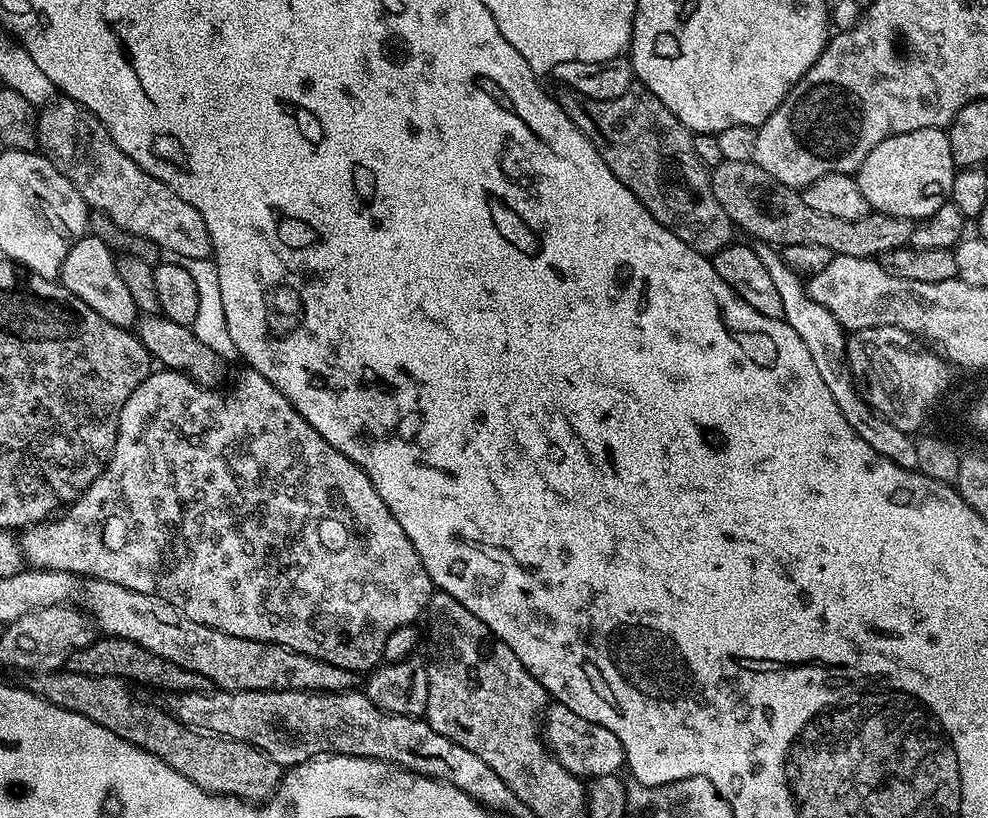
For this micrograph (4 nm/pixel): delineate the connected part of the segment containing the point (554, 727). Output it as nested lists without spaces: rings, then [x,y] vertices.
[[[552,702],[542,713],[542,739],[553,756],[570,774],[581,778],[594,776],[614,776],[625,767],[622,742],[606,730],[606,726],[586,722],[586,718],[578,718],[574,710],[566,710],[566,706]]]

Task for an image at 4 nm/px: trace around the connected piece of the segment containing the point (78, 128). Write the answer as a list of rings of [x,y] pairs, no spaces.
[[[56,98],[37,115],[36,121],[38,122],[36,142],[39,151],[63,176],[70,178],[70,182],[74,182],[74,190],[82,194],[89,209],[110,214],[110,218],[118,222],[122,230],[130,234],[138,234],[142,238],[150,238],[150,242],[154,242],[165,253],[172,252],[173,257],[206,260],[213,255],[210,230],[206,230],[206,222],[202,222],[202,214],[198,214],[198,210],[194,210],[190,202],[182,202],[182,198],[178,198],[178,194],[174,194],[170,186],[146,174],[142,166],[138,166],[126,154],[122,154],[122,150],[114,146],[114,138],[110,138],[106,126],[102,126],[102,122],[97,116],[90,114],[90,110],[86,110],[75,100]]]

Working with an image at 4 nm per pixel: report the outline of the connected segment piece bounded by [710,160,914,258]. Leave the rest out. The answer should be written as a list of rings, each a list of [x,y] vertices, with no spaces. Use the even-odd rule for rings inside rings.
[[[724,160],[711,169],[714,198],[726,210],[737,229],[757,236],[757,241],[773,246],[805,244],[806,246],[826,246],[837,256],[854,258],[879,258],[890,250],[905,247],[911,241],[913,221],[901,216],[888,216],[885,212],[869,211],[867,216],[857,220],[830,218],[830,214],[818,214],[806,206],[803,195],[795,188],[787,188],[766,170],[762,170],[751,160],[730,162]]]

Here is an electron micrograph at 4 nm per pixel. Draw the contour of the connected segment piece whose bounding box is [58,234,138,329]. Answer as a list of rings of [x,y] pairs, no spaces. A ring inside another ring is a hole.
[[[85,234],[72,247],[70,254],[66,254],[66,262],[62,262],[58,280],[66,290],[70,290],[70,294],[82,298],[82,302],[86,302],[90,310],[102,314],[106,322],[114,322],[114,326],[127,329],[131,329],[137,323],[138,313],[134,306],[134,298],[130,298],[122,278],[118,278],[116,256],[112,249],[106,246],[106,242],[102,242],[102,238]]]

